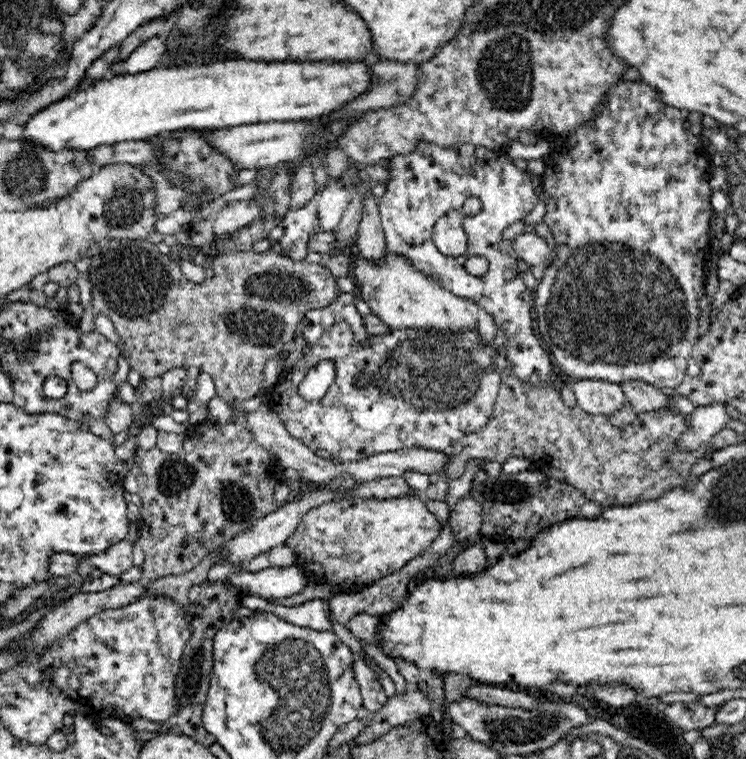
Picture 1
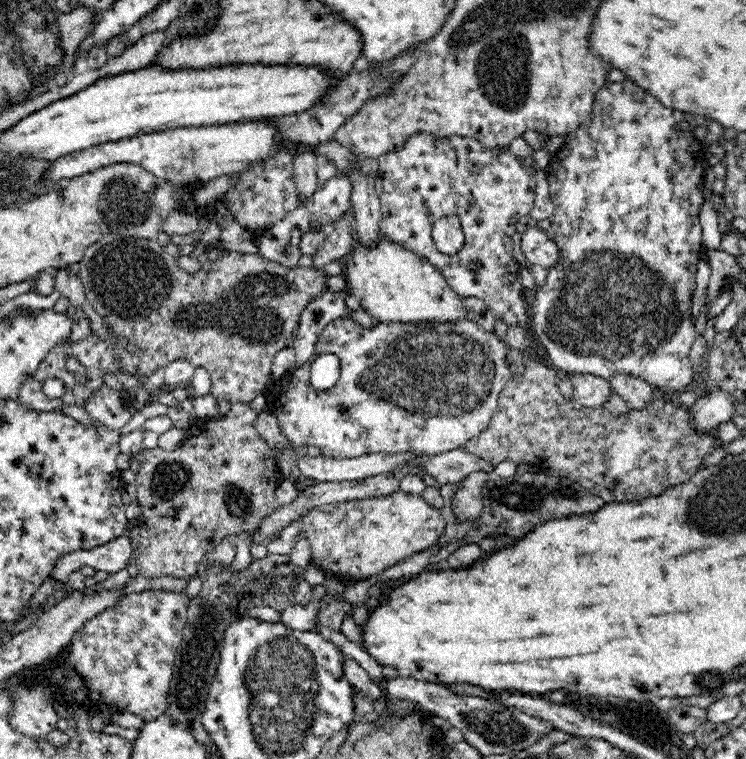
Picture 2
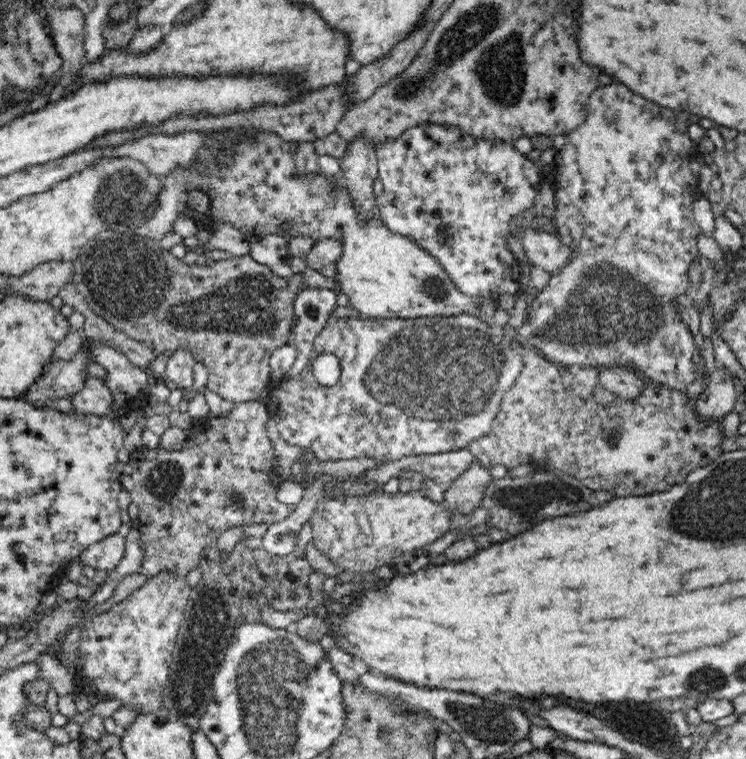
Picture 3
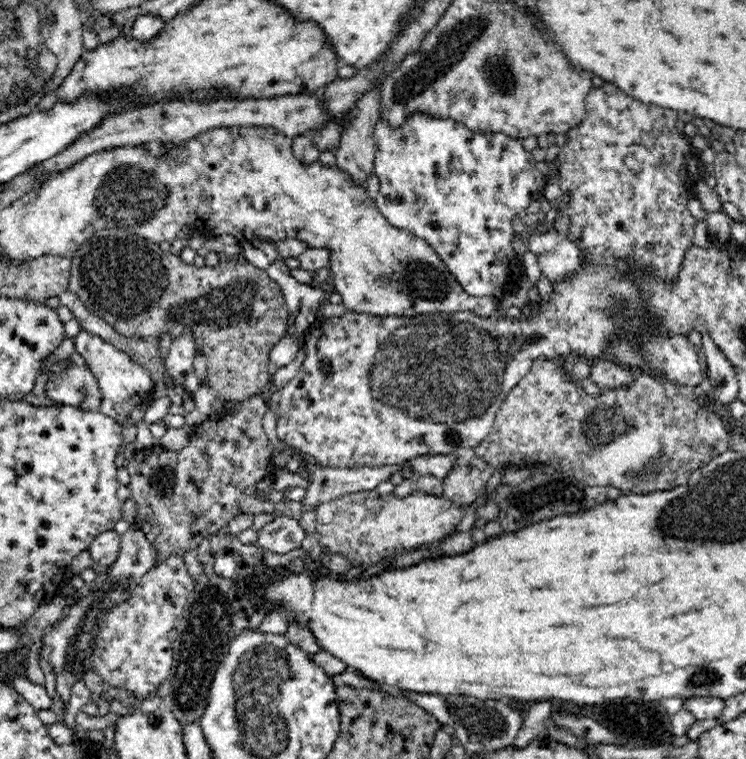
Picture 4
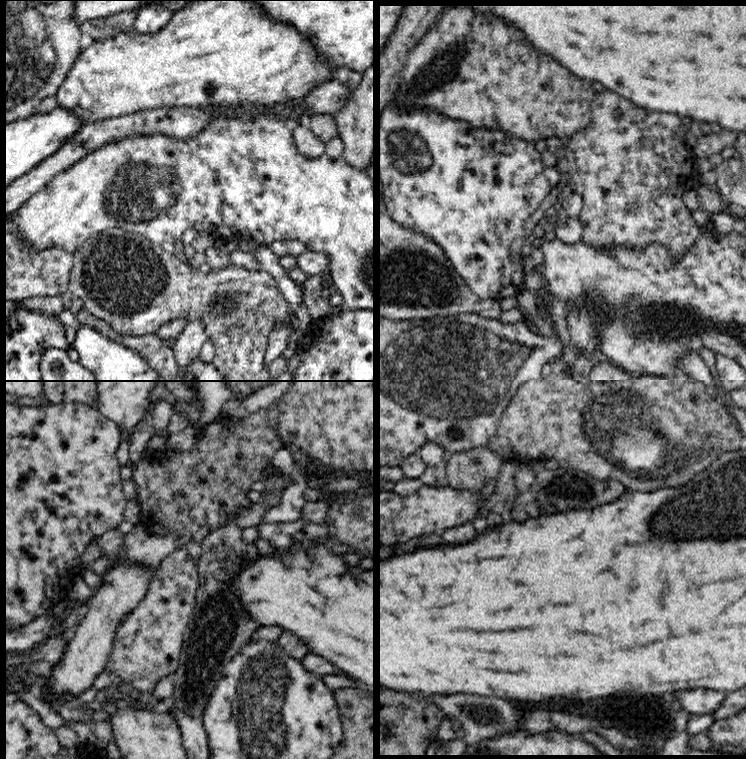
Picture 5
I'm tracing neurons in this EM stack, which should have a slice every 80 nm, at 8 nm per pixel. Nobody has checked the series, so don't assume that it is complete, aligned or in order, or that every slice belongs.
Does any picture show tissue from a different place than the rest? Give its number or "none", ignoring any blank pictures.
none

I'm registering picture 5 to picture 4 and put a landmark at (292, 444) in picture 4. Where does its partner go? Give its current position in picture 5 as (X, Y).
(298, 446)

